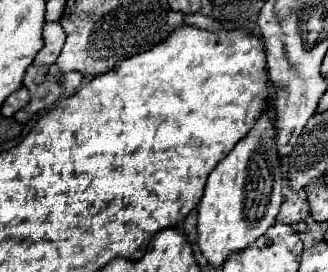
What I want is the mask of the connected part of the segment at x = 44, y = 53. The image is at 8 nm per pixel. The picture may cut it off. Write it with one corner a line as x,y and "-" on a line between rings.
46,22
42,36
44,36
44,48
34,58
34,64
50,64
58,58
66,40
62,22

